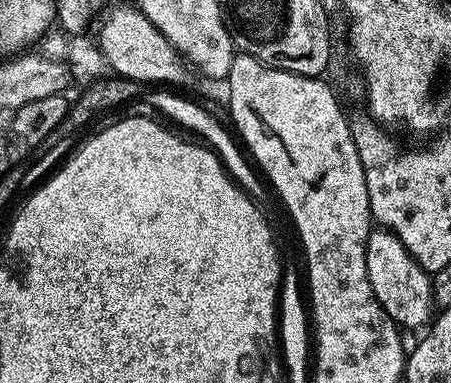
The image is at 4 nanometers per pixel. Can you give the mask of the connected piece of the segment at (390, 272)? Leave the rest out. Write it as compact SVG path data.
M383 228L370 231L365 243L365 268L373 297L394 325L405 328L419 328L423 325L423 328L430 321L433 314L430 277L406 252L397 237Z

